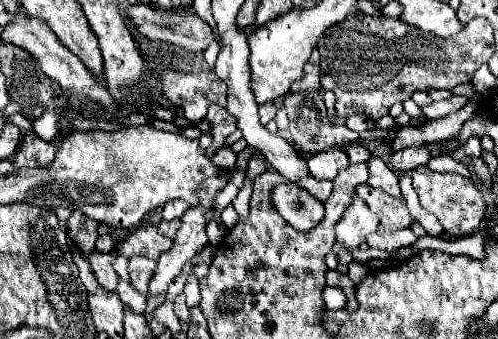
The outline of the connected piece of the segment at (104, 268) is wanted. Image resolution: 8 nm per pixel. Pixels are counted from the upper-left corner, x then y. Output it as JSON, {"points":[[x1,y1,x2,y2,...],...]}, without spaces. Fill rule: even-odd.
{"points":[[95,251,95,253,89,257,93,275,95,275,95,279,99,281,99,285,101,285,105,291,115,291,117,281,119,281,119,275,115,273,115,269,113,269,113,265,111,265,113,259,115,259,115,251,111,251,109,255,103,255,103,253]]}

